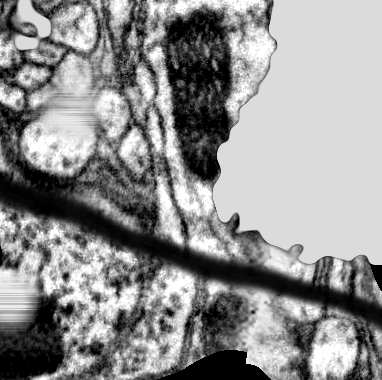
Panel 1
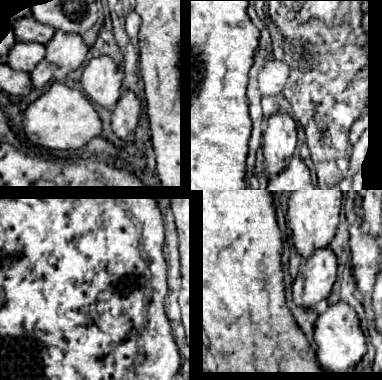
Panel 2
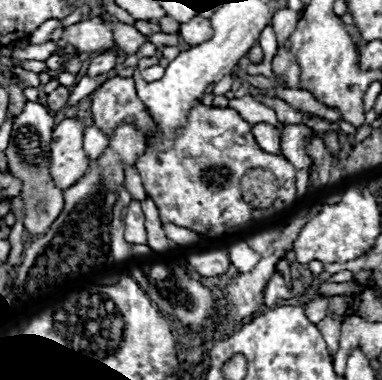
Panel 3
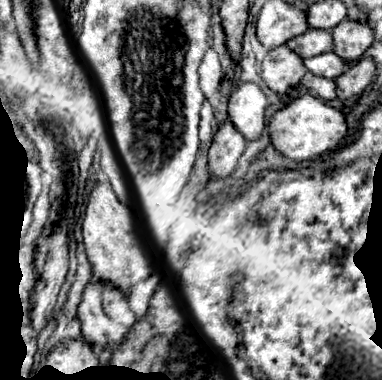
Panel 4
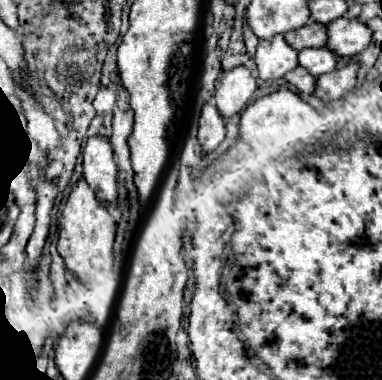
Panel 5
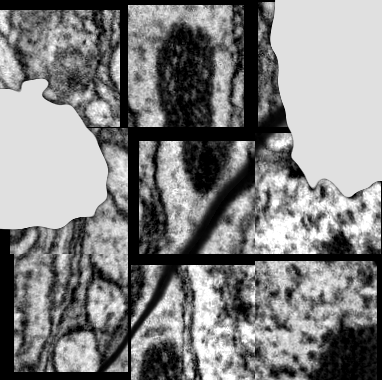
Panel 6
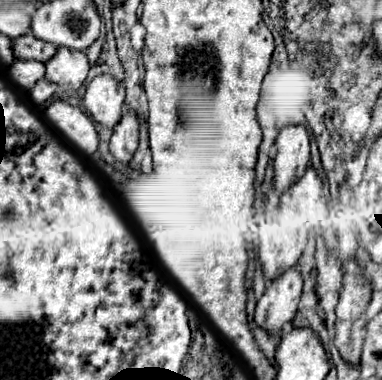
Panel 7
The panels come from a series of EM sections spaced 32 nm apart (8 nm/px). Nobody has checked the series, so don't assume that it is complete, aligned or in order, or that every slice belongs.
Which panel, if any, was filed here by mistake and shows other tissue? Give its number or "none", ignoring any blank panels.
3

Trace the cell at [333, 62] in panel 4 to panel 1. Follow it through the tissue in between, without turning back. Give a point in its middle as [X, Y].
[29, 76]

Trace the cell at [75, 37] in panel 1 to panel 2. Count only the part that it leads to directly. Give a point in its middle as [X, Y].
[66, 4]

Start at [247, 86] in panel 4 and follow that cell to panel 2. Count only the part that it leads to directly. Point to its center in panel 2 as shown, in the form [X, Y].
[101, 79]

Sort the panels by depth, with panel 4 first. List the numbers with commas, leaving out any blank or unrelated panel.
4, 1, 6, 5, 7, 2

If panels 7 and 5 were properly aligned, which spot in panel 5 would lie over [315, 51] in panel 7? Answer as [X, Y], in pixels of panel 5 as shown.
[77, 59]

